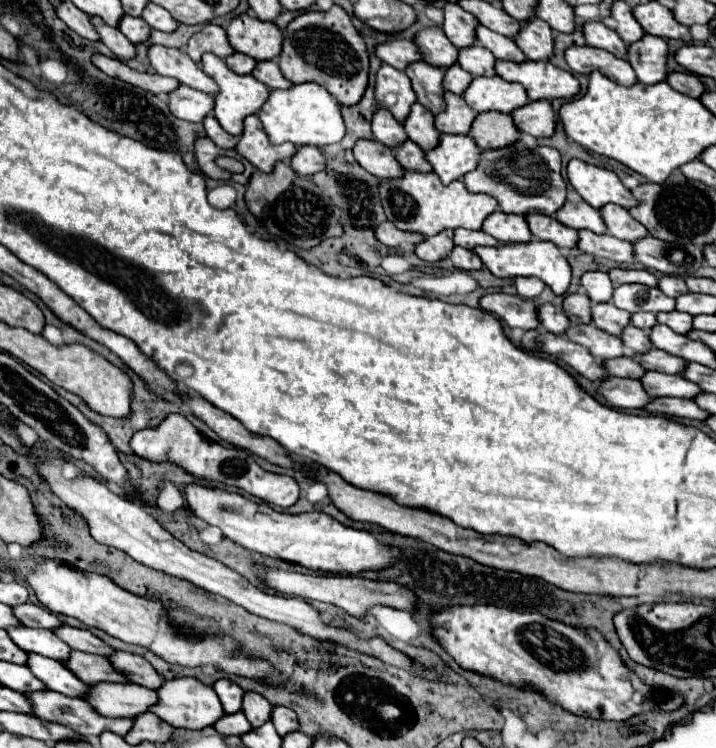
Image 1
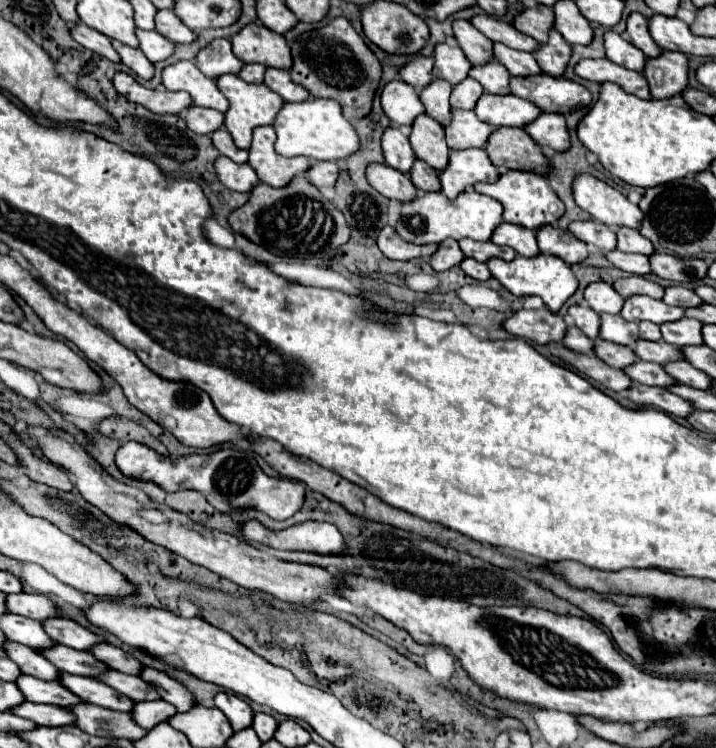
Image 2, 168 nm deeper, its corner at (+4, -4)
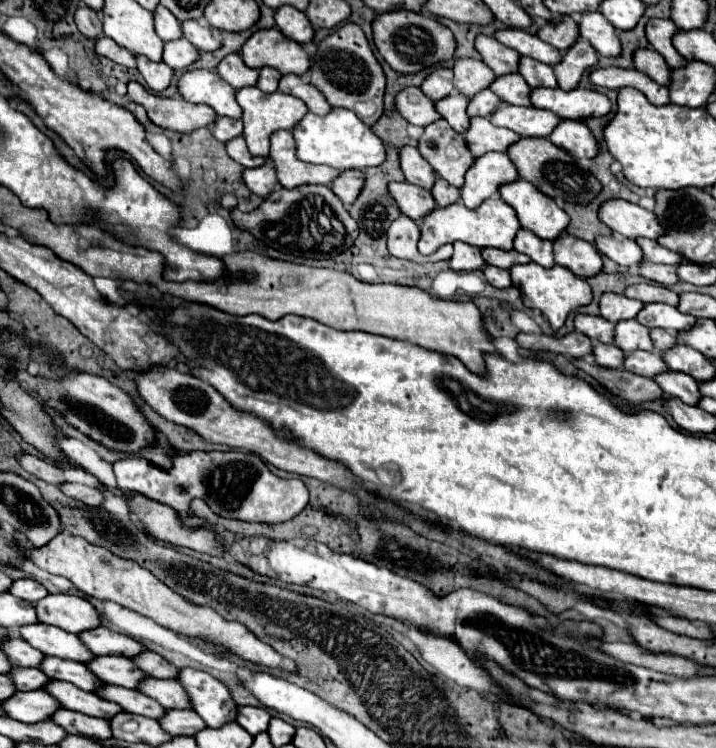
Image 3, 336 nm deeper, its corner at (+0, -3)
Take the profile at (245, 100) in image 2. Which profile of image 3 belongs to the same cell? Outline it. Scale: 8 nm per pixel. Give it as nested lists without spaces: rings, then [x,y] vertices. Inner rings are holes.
[[[242,87],[236,91],[236,101],[242,107],[242,123],[244,123],[244,139],[246,145],[250,149],[252,155],[260,155],[260,157],[268,157],[268,149],[270,149],[270,133],[278,131],[278,129],[292,129],[294,123],[298,123],[298,119],[302,119],[302,115],[308,111],[308,107],[298,101],[296,97],[290,97],[286,93],[274,91],[274,93],[264,93],[258,87]]]

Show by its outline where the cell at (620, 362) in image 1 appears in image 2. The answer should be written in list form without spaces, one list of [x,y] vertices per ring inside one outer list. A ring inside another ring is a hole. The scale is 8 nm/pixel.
[[[634,362],[630,368],[624,368],[624,372],[638,384],[646,384],[646,386],[674,386],[678,384],[678,380],[674,380],[670,374],[666,374],[662,364],[654,364],[654,362]]]

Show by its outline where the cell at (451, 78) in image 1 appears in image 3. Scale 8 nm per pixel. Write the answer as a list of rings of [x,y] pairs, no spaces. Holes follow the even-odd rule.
[[[482,89],[478,91],[474,97],[470,97],[470,103],[468,103],[468,115],[470,117],[488,117],[490,111],[494,111],[494,107],[498,107],[500,99],[490,91],[490,89]]]

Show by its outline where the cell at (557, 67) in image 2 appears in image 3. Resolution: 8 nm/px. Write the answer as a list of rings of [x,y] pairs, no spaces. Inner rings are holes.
[[[578,39],[572,47],[568,47],[560,59],[560,63],[552,65],[558,87],[562,89],[574,89],[578,87],[578,81],[582,77],[582,73],[596,65],[598,61],[598,53],[594,51],[594,47],[590,47],[590,43],[586,43],[584,39]]]

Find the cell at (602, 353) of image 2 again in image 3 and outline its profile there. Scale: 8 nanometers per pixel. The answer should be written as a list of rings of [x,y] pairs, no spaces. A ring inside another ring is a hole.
[[[632,351],[624,357],[624,363],[622,363],[624,369],[632,371],[632,373],[638,373],[638,375],[644,375],[644,377],[652,377],[652,375],[658,375],[662,371],[666,371],[666,363],[662,363],[662,357],[660,353],[652,353],[652,351]]]

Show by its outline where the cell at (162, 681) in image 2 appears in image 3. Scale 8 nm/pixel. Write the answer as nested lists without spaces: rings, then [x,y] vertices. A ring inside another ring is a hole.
[[[182,669],[176,681],[188,693],[192,709],[204,719],[208,727],[220,727],[234,721],[236,703],[232,701],[228,687],[204,671]]]

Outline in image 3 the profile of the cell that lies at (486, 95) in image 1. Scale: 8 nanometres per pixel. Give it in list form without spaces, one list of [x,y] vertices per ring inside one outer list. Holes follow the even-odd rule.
[[[500,103],[496,111],[490,113],[490,123],[496,127],[506,127],[522,137],[548,137],[552,129],[560,123],[558,115],[538,107],[518,107],[510,103]]]

